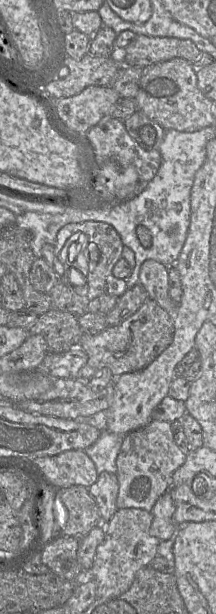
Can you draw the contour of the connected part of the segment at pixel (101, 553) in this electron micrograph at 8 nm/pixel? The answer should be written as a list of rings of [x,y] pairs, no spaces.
[[[137,508],[117,509],[116,513],[105,524],[105,539],[97,547],[93,566],[87,577],[97,584],[97,598],[108,598],[125,593],[138,573],[149,566],[157,556],[160,540],[150,534],[153,520],[152,512]]]

